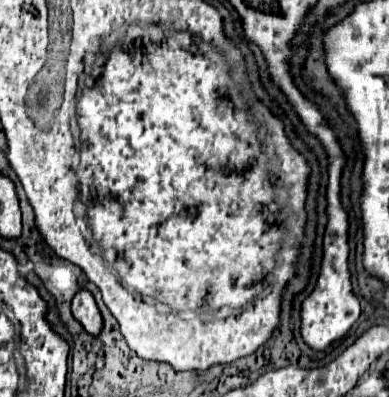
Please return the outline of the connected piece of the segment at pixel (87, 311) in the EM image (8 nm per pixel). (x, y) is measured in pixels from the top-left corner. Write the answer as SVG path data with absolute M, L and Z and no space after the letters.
M86 289L78 291L76 297L72 299L72 315L92 337L96 337L102 331L100 311L94 303L94 297Z

